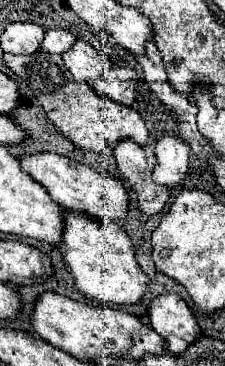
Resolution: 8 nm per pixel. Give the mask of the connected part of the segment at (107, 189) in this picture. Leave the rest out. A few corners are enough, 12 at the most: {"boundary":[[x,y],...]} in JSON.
{"boundary":[[52,152],[20,164],[62,208],[122,220],[128,194],[110,174]]}

